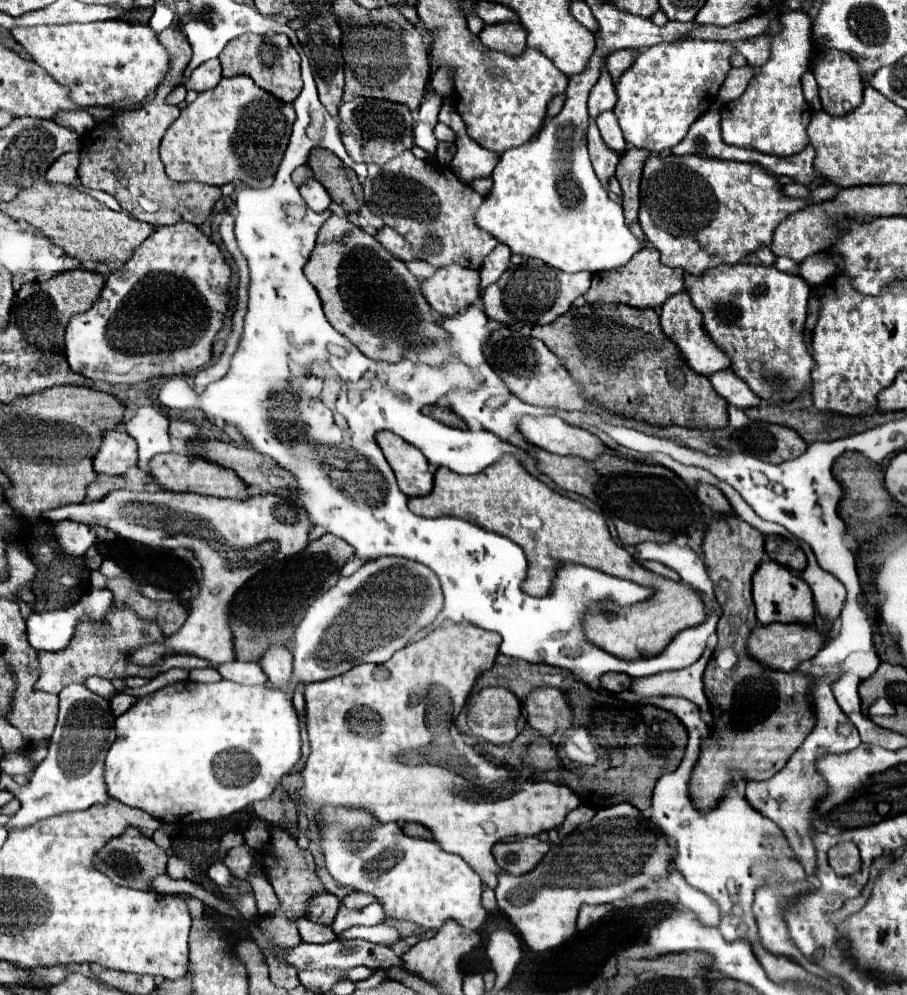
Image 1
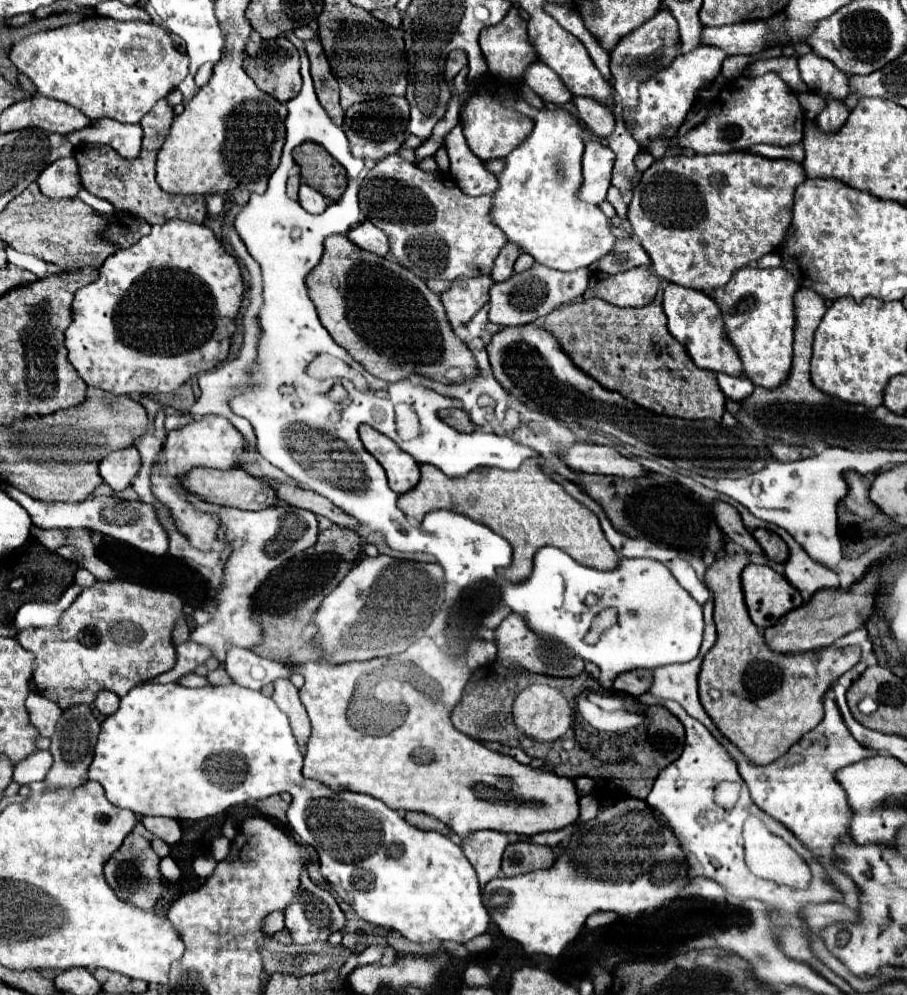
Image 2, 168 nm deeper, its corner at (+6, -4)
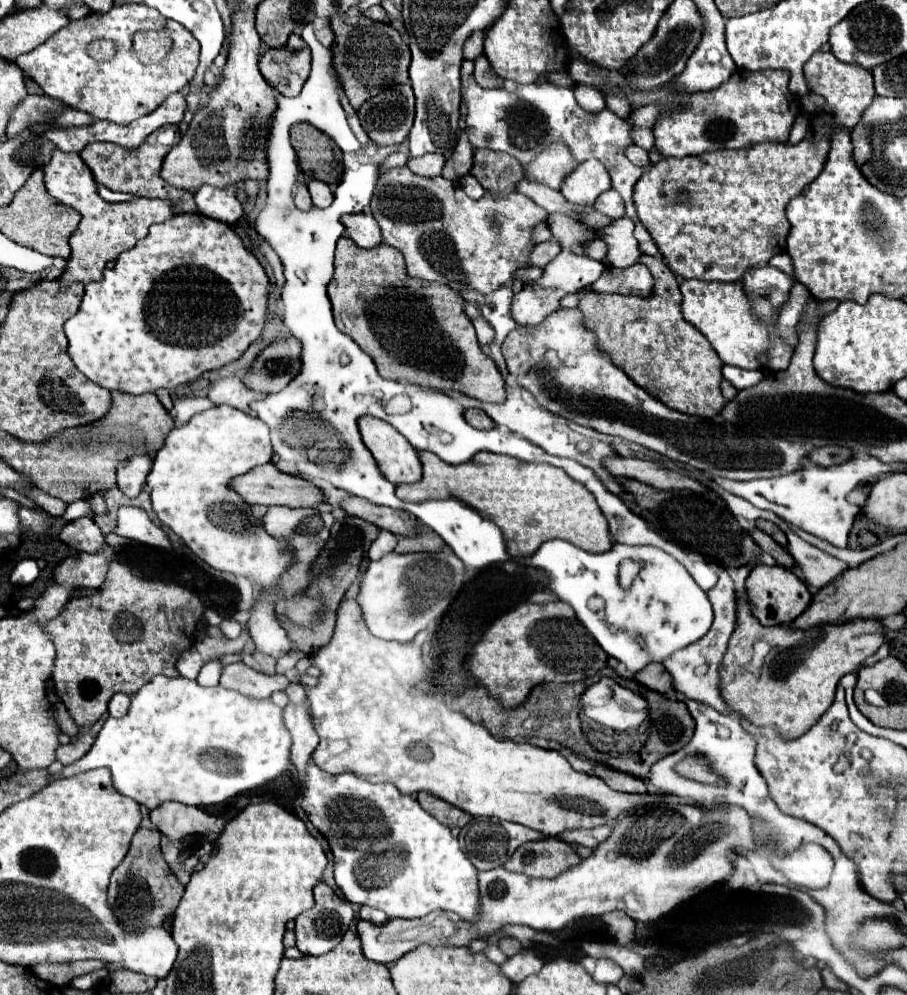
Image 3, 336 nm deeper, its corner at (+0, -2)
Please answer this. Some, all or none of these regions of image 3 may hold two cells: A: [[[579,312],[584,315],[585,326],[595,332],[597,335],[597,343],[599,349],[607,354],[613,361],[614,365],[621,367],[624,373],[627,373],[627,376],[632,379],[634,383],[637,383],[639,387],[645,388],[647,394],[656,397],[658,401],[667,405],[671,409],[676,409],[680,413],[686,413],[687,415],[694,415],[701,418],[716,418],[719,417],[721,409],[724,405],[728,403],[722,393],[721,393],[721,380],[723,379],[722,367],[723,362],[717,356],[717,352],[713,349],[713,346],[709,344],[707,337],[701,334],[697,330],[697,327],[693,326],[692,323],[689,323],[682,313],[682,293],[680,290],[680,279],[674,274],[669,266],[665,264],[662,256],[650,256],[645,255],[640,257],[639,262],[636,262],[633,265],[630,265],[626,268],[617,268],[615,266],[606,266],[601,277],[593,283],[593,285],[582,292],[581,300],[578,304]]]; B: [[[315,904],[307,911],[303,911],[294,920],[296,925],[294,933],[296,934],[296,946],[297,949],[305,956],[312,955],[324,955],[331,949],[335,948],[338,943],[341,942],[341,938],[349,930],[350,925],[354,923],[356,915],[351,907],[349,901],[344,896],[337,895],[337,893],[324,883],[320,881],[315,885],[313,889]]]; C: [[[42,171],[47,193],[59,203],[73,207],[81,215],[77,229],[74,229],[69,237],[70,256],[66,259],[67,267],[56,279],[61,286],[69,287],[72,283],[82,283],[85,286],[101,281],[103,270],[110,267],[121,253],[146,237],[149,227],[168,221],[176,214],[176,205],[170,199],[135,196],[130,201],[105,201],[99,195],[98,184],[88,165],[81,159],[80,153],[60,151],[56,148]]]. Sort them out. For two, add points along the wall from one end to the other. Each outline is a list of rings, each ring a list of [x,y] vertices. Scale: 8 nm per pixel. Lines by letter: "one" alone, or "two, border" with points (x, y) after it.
A: two, border (639, 262), (645, 265), (652, 276), (652, 288), (648, 296), (598, 292), (589, 288)
B: one
C: one

